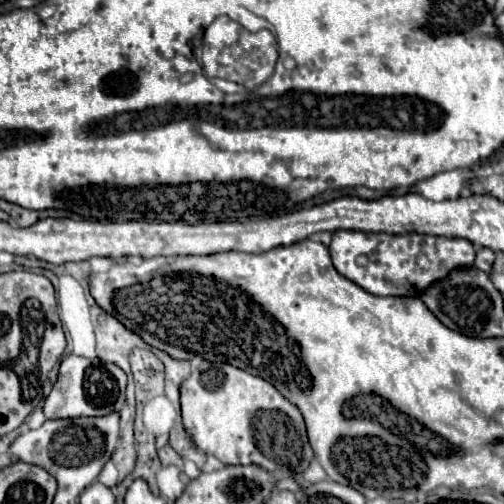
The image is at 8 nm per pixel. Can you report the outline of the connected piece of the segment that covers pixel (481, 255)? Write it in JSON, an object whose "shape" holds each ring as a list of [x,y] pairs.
{"shape":[[[487,247],[477,249],[477,257],[475,257],[475,267],[477,269],[481,269],[485,273],[491,273],[493,261],[495,261],[495,253],[491,249],[487,249]]]}

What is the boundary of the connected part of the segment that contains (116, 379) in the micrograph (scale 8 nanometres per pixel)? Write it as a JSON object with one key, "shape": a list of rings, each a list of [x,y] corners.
{"shape":[[[67,355],[61,361],[59,379],[53,385],[51,395],[45,399],[43,411],[49,419],[109,415],[113,411],[121,411],[125,403],[125,385],[127,385],[127,375],[117,365],[79,355]]]}

